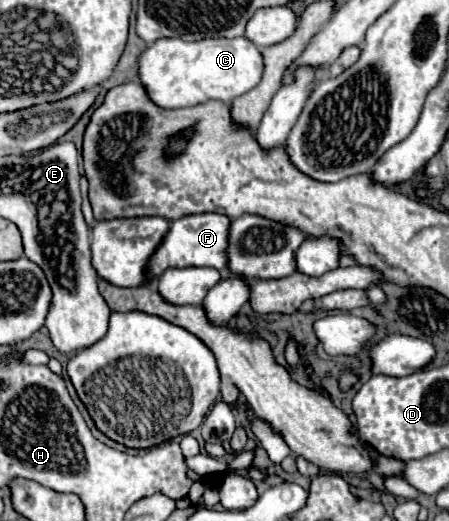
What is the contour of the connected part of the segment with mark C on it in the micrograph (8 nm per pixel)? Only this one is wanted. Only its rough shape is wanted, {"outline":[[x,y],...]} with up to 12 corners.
{"outline":[[248,38],[156,40],[140,80],[162,108],[232,102],[264,72]]}

